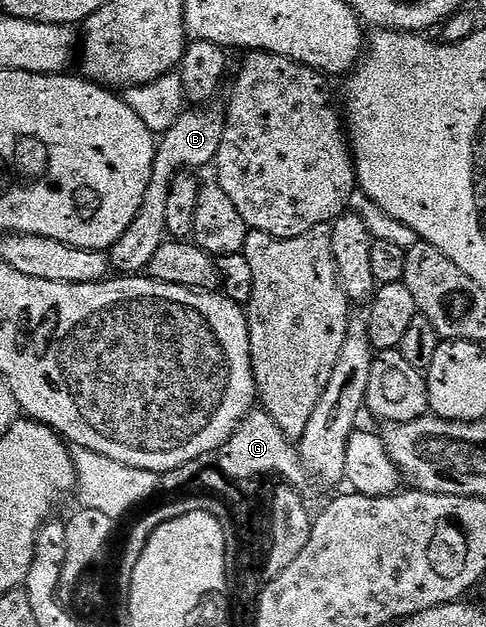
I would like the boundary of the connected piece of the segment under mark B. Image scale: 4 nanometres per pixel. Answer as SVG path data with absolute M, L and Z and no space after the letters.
M192 107L180 114L170 131L159 134L154 155L154 167L150 171L150 183L146 183L146 195L142 195L142 207L130 227L110 250L110 265L120 275L140 275L147 270L150 259L166 240L166 199L170 195L172 180L185 171L200 171L203 165L211 166L218 155L218 147L224 138L224 113L216 107Z

